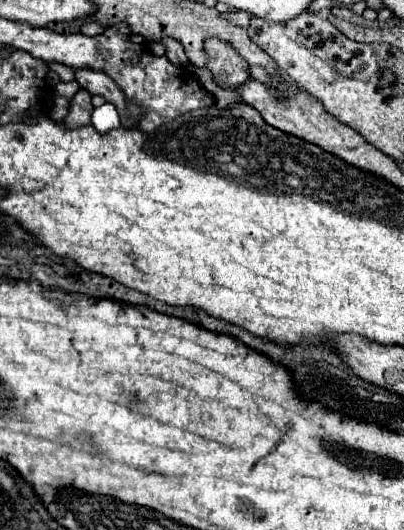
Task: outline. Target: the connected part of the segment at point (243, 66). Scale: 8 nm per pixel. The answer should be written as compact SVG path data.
M209 37L209 41L205 41L205 55L205 69L213 73L213 79L219 87L237 91L241 85L245 85L245 81L249 81L247 61L241 59L237 49L233 49L227 41Z

